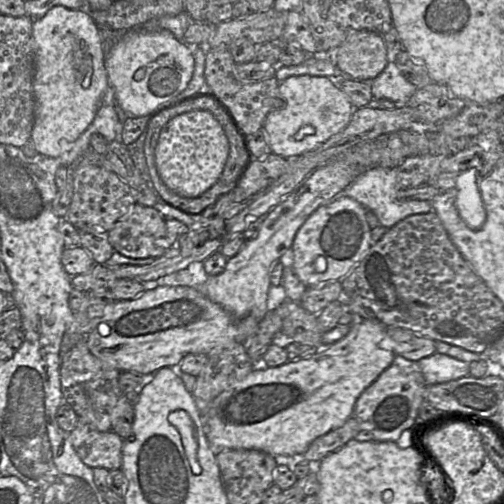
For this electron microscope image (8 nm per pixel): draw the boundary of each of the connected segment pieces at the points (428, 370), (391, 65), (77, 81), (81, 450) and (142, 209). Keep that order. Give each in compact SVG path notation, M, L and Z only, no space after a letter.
M437 352L417 361L395 355L393 365L404 373L420 374L425 385L446 383L470 375L469 363Z
M394 61L388 62L376 78L362 82L370 85L374 100L390 100L397 107L406 106L418 89L403 76Z
M52 7L32 24L34 123L30 141L37 153L60 156L94 120L102 103L113 104L105 69L105 47L100 29L82 10Z
M78 418L75 429L70 433L70 441L82 462L92 469L121 469L123 439L112 430L100 432Z
M135 204L108 233L114 251L133 258L158 258L169 248L165 219L154 208Z

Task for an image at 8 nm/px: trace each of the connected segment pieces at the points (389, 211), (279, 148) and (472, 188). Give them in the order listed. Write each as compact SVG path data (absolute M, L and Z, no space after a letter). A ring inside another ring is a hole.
M373 168L366 170L362 175L357 177L342 195L356 200L366 210L372 211L377 216L380 225L390 229L409 216L426 214L432 211L429 201L398 199L398 193L401 190L402 188L397 181L397 168Z
M300 75L291 76L278 86L283 107L271 110L262 126L272 154L294 158L312 151L333 135L342 131L350 122L354 107L337 83L327 77ZM305 126L312 126L314 133L296 140L295 135Z
M477 170L462 171L456 179L456 207L463 222L472 230L480 229L486 221L486 210L477 184Z

